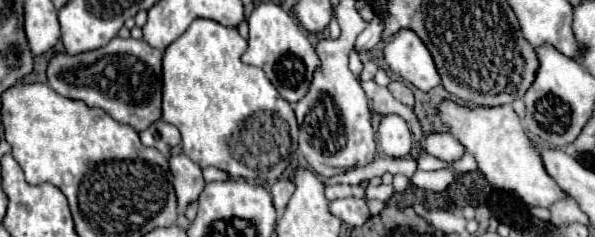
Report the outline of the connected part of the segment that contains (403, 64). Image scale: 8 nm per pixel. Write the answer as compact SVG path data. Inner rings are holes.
M402 29L398 37L384 47L384 57L390 69L414 87L430 91L440 85L440 75L434 67L434 59L422 39L414 35L414 31Z

